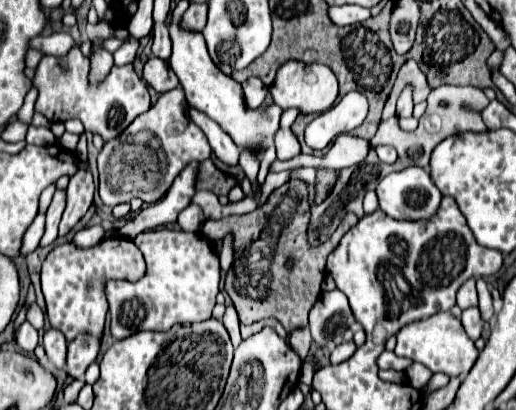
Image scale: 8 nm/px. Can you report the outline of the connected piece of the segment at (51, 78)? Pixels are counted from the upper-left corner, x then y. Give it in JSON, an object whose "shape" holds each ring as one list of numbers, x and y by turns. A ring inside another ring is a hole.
{"shape":[[72,48,66,56,42,56,32,78,32,86,38,90,34,110,46,116,50,122,66,122,78,118,86,132,100,134,104,142,122,134,122,130,138,116,150,108,150,96,146,84,134,72,134,64,112,66,110,74,100,84,88,82,90,58,86,58,80,48],[66,66,66,72,60,68]]}

